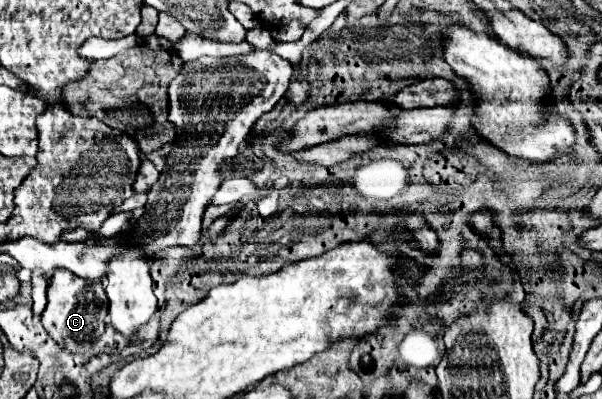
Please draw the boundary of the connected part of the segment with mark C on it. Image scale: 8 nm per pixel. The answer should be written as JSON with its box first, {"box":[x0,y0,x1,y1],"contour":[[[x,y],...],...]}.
{"box":[43,268,109,352],"contour":[[[57,268],[47,288],[47,308],[43,312],[43,324],[51,338],[67,352],[87,352],[105,330],[109,300],[99,280],[85,280],[65,268]]]}

